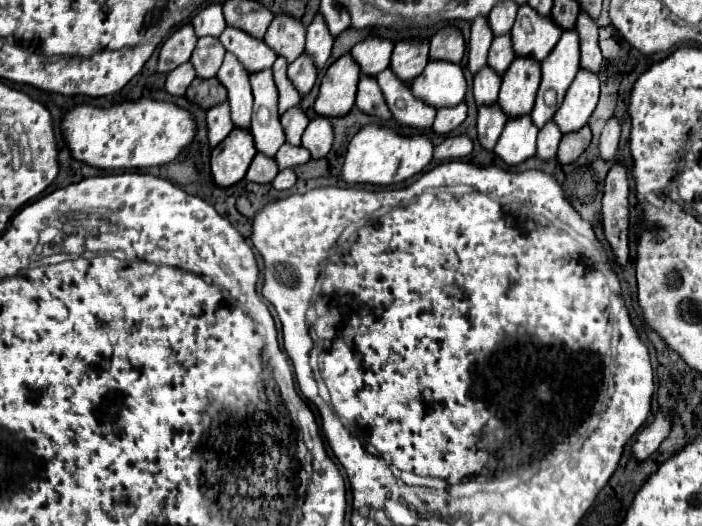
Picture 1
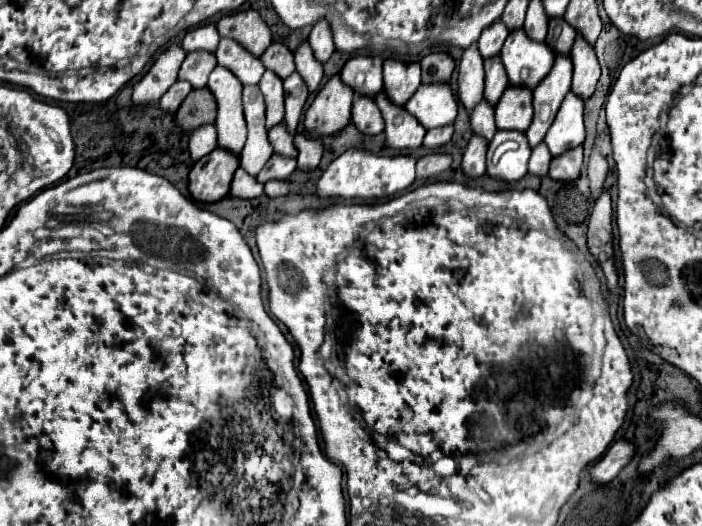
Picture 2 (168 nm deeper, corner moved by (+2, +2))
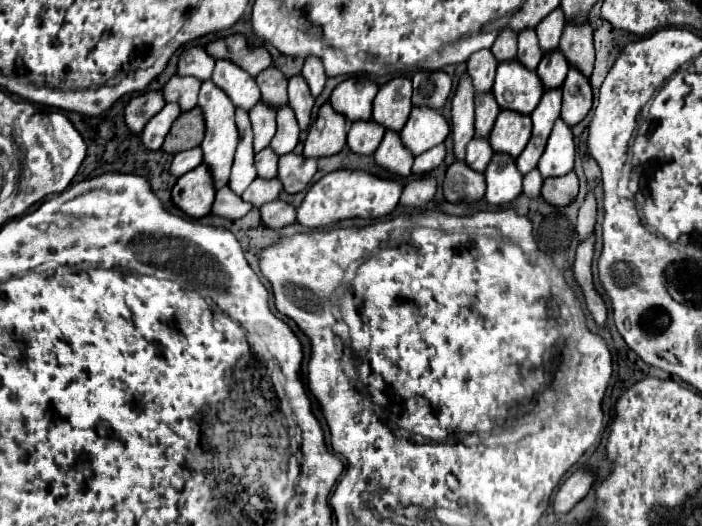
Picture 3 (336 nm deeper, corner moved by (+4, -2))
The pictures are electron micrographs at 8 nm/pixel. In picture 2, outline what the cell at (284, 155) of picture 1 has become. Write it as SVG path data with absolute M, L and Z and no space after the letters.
M273 154L269 158L269 162L265 164L265 168L257 174L259 182L267 182L273 178L289 178L289 174L297 168L297 158L289 158L289 156L281 156L281 154Z

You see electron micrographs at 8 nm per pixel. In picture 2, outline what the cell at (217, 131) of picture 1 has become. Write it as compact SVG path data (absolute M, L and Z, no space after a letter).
M203 124L191 132L189 138L189 152L193 160L203 158L217 146L217 128L215 124Z

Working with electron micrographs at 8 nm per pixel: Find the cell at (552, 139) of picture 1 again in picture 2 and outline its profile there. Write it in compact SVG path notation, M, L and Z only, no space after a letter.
M541 142L539 146L533 148L533 154L531 154L531 160L529 160L529 172L531 174L547 174L549 170L549 162L551 162L551 154L549 154L549 148L545 142Z

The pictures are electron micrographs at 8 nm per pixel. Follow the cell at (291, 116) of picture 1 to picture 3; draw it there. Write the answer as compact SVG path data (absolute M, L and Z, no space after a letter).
M271 148L261 150L259 154L255 154L255 168L257 168L257 176L263 180L275 178L275 162L279 160L277 154L271 154Z

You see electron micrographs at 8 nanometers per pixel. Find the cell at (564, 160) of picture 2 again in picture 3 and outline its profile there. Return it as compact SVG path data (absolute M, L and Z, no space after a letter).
M571 172L563 178L551 178L551 180L547 178L543 182L541 196L547 204L563 208L563 206L569 206L575 200L577 190L579 190L579 180L577 180L575 172Z

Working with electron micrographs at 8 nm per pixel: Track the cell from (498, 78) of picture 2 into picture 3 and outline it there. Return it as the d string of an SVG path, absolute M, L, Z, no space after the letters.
M479 94L479 98L475 98L475 138L489 136L497 114L499 114L499 106L493 94Z

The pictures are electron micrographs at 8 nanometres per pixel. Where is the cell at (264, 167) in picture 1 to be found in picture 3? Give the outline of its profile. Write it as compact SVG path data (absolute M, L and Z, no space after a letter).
M223 186L223 190L219 190L215 194L211 214L229 218L229 220L237 220L237 218L243 218L249 210L251 210L251 206L247 206L247 202L243 202L241 196L231 194L231 190L227 190L227 186Z

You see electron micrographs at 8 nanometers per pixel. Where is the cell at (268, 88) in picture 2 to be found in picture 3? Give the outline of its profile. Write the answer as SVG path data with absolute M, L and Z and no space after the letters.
M259 102L259 106L251 110L249 120L253 128L253 150L261 152L269 146L271 138L275 136L275 110L267 110L267 106Z

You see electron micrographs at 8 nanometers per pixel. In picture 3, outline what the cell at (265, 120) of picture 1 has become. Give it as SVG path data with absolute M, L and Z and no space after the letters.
M237 110L235 114L235 124L239 130L239 144L235 152L235 160L231 166L231 176L229 176L229 188L241 196L243 190L255 180L255 166L253 166L253 146L251 146L251 122L249 114L243 114L243 110Z

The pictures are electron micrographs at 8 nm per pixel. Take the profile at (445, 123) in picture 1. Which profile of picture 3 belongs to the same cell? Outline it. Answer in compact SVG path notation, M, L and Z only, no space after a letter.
M439 144L439 146L435 146L435 150L429 150L427 154L421 154L419 158L415 158L411 172L417 176L427 174L427 172L435 170L443 162L443 158L445 158L445 146Z

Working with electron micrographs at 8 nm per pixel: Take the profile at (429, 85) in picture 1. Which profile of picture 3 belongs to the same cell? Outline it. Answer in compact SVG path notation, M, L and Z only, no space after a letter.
M415 110L411 112L411 118L407 120L407 126L401 130L401 142L403 146L413 154L419 156L433 146L441 144L449 134L449 124L441 116L441 112L435 110Z

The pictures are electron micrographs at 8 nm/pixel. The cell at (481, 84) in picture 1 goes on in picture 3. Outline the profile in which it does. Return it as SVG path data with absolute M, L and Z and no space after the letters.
M471 140L467 146L467 156L465 156L465 164L475 170L475 172L485 172L489 160L493 156L493 150L489 146L487 140Z

